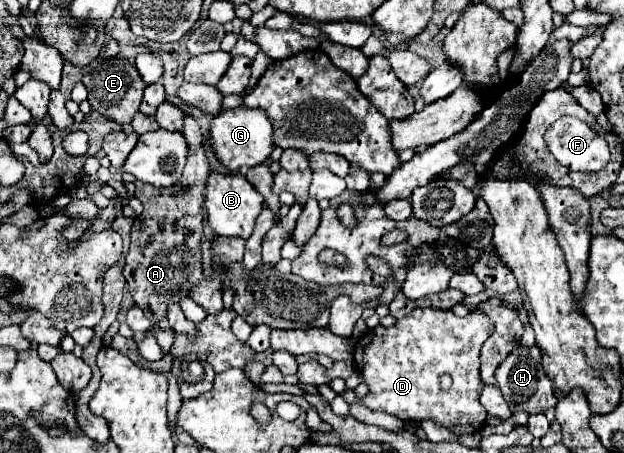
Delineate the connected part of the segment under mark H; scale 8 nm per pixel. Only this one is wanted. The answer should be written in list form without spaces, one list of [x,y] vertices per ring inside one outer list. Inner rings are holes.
[[[532,345],[532,347],[516,347],[516,351],[512,355],[508,355],[500,367],[496,369],[496,385],[500,387],[508,407],[512,413],[524,411],[528,415],[534,413],[546,413],[548,409],[556,407],[556,391],[552,387],[552,379],[548,379],[544,367],[542,367],[542,355],[540,355],[540,347]]]

